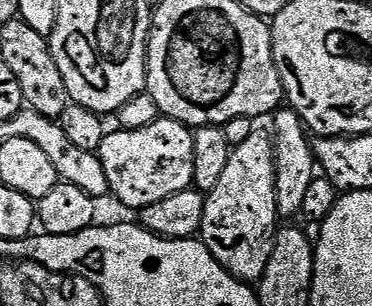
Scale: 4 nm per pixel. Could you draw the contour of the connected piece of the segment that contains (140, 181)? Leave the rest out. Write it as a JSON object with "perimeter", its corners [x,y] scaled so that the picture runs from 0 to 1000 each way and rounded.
{"perimeter":[[[430,386],[379,425],[306,428],[290,428],[280,441],[263,500],[272,516],[272,542],[282,542],[282,582],[293,582],[296,637],[312,641],[336,676],[382,686],[390,673],[411,673],[411,660],[433,660],[433,647],[454,647],[522,605],[519,451],[524,435],[500,405]]]}

